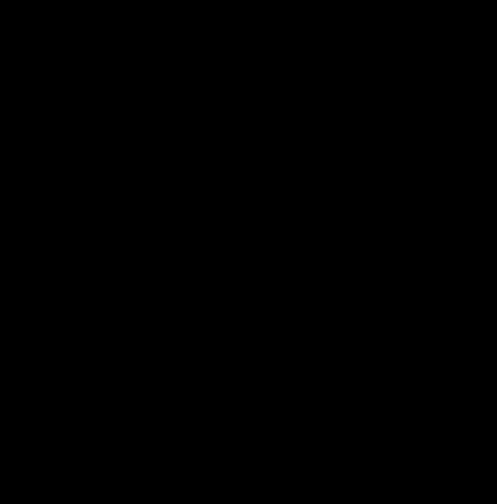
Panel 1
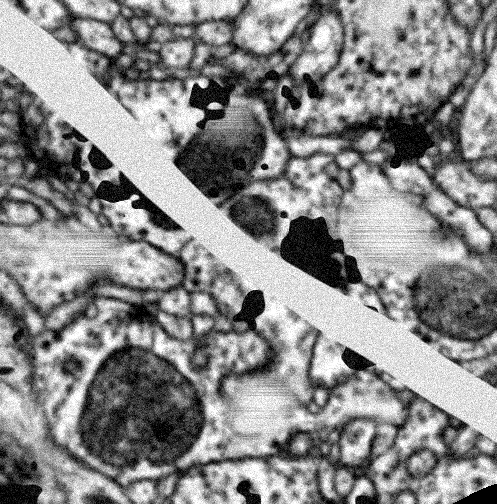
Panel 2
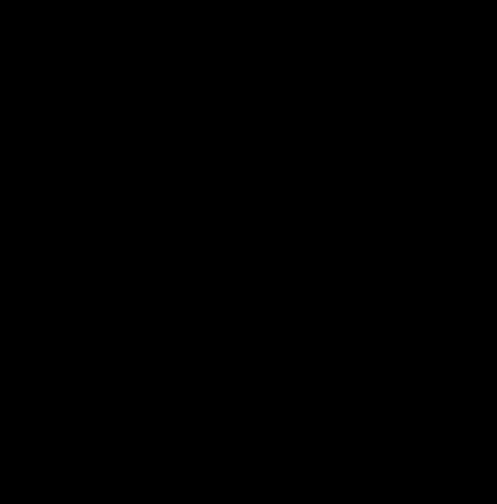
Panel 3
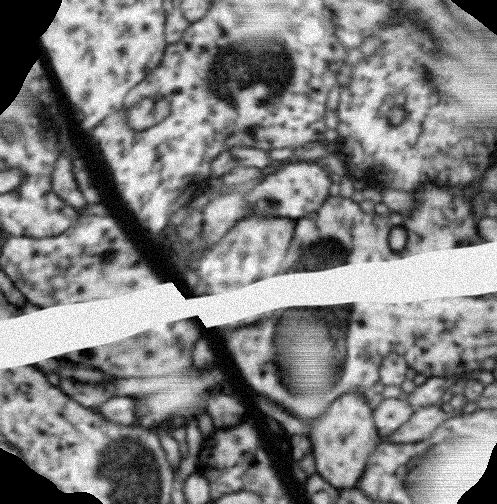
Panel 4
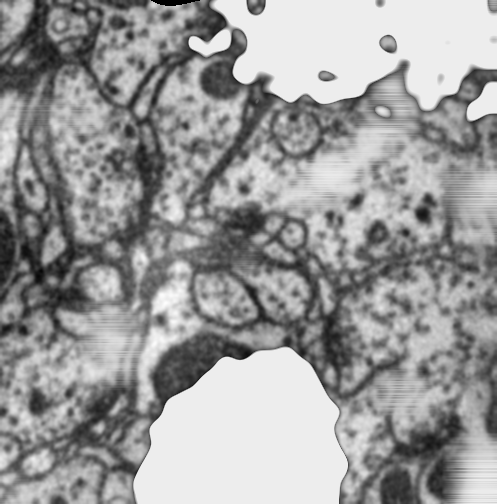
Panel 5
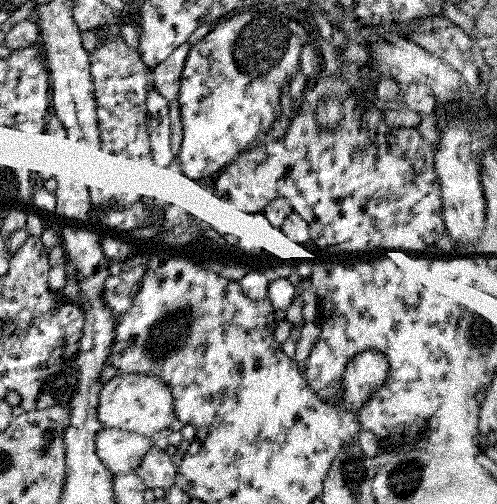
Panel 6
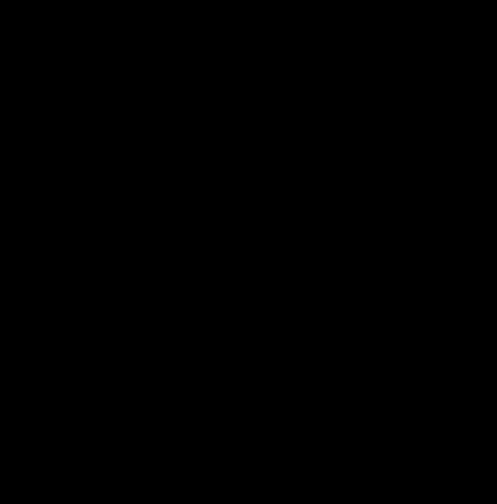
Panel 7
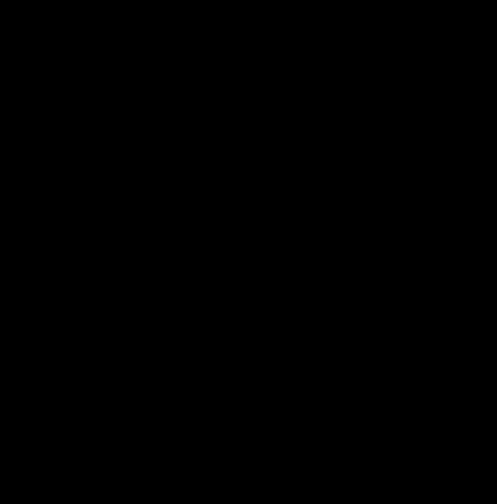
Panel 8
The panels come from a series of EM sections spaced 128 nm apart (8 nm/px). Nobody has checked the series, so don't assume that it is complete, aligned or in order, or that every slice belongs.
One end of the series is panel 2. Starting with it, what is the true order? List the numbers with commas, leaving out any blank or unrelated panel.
2, 4, 5, 6

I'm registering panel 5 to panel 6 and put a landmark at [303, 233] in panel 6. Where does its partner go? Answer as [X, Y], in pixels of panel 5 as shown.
[293, 229]

